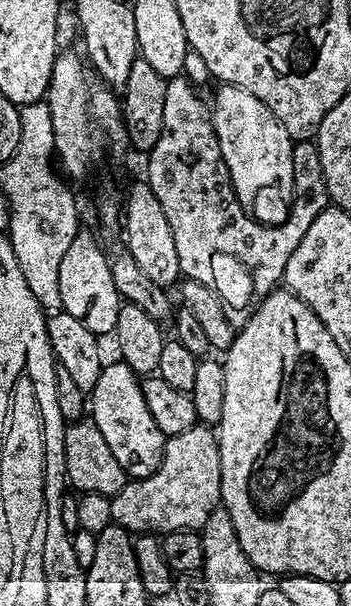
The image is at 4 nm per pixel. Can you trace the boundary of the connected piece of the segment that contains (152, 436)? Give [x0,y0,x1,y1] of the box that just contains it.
[90,360,165,479]

